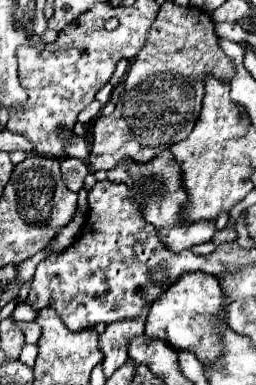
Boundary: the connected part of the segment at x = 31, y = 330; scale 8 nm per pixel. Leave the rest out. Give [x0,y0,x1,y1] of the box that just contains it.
[18,320,42,344]

